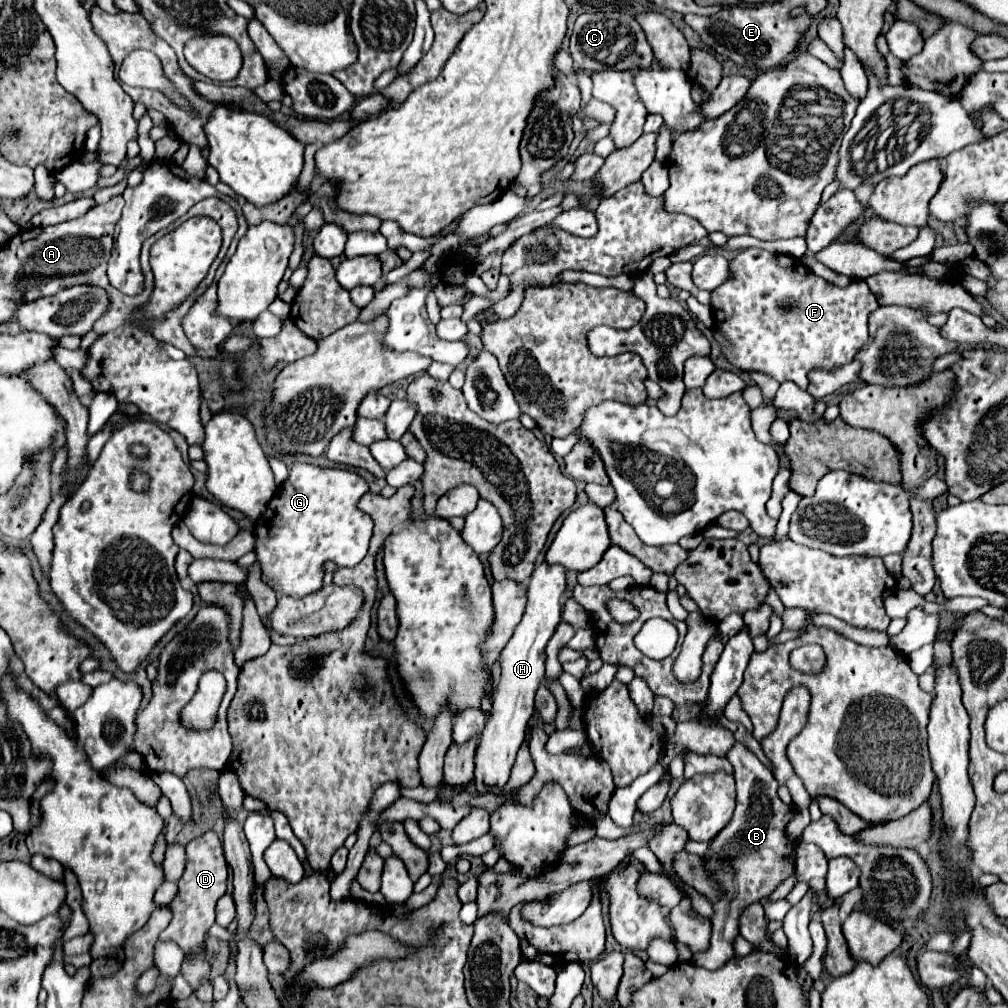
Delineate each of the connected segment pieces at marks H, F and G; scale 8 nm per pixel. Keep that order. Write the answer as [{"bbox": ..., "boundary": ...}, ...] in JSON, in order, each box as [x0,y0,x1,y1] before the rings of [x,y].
[{"bbox":[474,563,566,793],"boundary":[[[542,563],[534,569],[528,585],[528,605],[512,639],[502,651],[502,679],[492,695],[492,715],[476,749],[474,783],[478,793],[502,791],[510,779],[516,753],[524,741],[528,719],[534,715],[534,695],[544,681],[546,645],[560,623],[560,597],[566,587],[566,569],[560,565]]]},{"bbox":[712,249,878,389],"boundary":[[[744,249],[732,261],[734,279],[712,291],[712,309],[722,335],[714,335],[726,359],[742,371],[762,371],[784,381],[794,381],[800,389],[808,387],[808,373],[814,369],[838,369],[854,361],[856,353],[868,341],[868,317],[878,309],[876,297],[864,279],[854,279],[848,287],[836,287],[814,275],[798,259],[776,255],[762,249]]]},{"bbox":[254,463,372,597],"boundary":[[[296,463],[290,469],[288,481],[276,491],[274,499],[268,503],[268,509],[264,517],[260,517],[260,523],[256,523],[256,543],[254,551],[261,565],[262,581],[274,589],[278,595],[288,597],[304,597],[308,593],[314,593],[322,587],[322,563],[334,561],[338,565],[356,565],[360,559],[364,559],[368,551],[368,541],[372,537],[372,519],[356,509],[356,501],[368,491],[366,481],[344,469],[322,469],[314,465]]]}]

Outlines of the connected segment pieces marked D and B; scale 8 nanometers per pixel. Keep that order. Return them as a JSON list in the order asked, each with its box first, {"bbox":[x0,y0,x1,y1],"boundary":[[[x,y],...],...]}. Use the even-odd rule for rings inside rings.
[{"bbox":[160,831,228,953],"boundary":[[[206,831],[204,835],[192,839],[186,845],[186,869],[184,875],[178,881],[180,893],[178,897],[172,901],[172,921],[170,925],[162,931],[160,939],[172,939],[176,941],[184,953],[192,951],[192,949],[202,949],[204,947],[204,937],[208,933],[208,929],[214,925],[214,905],[218,901],[218,897],[222,897],[226,893],[226,879],[228,879],[228,865],[224,861],[224,853],[222,853],[222,843],[220,843],[220,835],[214,831]]]},{"bbox":[692,743,794,969],"boundary":[[[736,743],[728,753],[728,761],[734,767],[736,779],[736,811],[726,829],[710,843],[710,851],[704,855],[712,879],[718,881],[724,889],[724,897],[714,905],[712,921],[712,941],[704,953],[692,955],[692,963],[718,969],[730,957],[734,957],[732,941],[738,935],[738,917],[742,909],[754,901],[766,899],[792,871],[792,863],[786,861],[790,851],[786,849],[784,827],[794,817],[794,809],[778,797],[778,781],[774,775],[756,759],[754,753],[746,751],[744,745]],[[766,865],[776,867],[776,875],[766,875]]]}]

